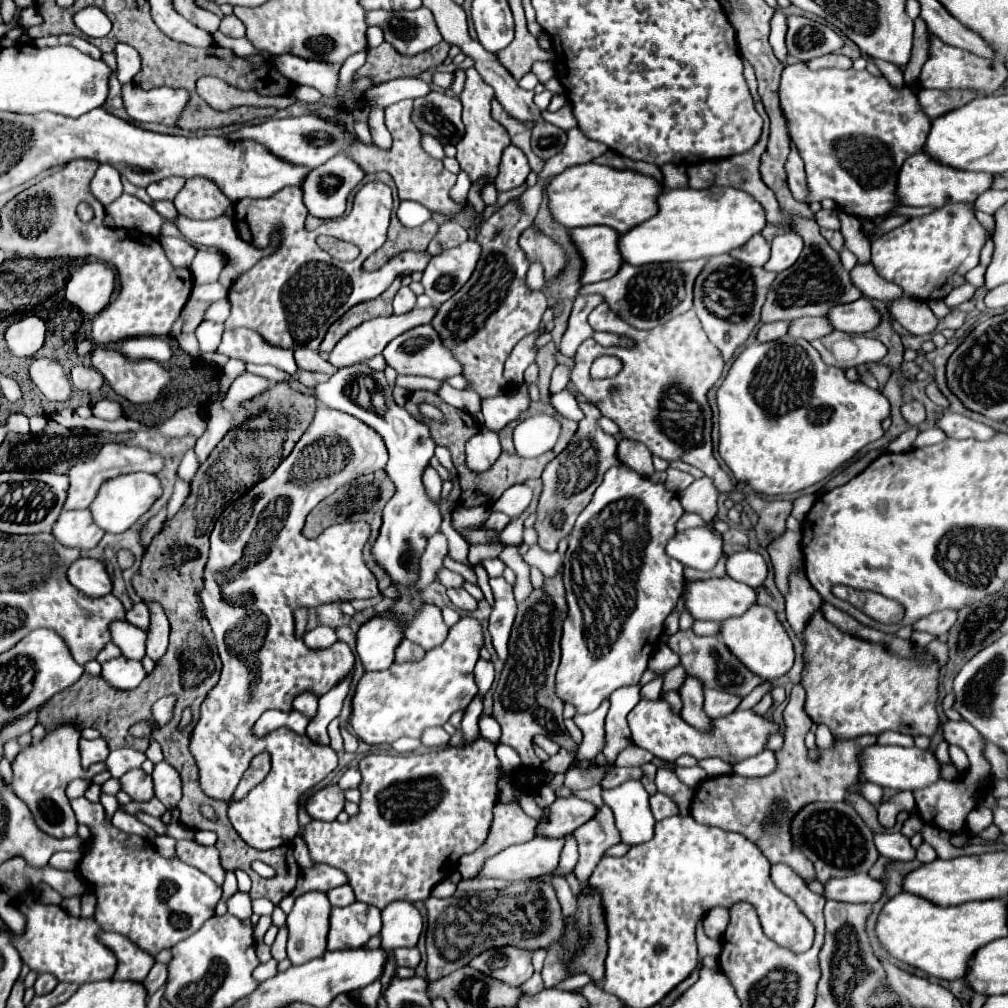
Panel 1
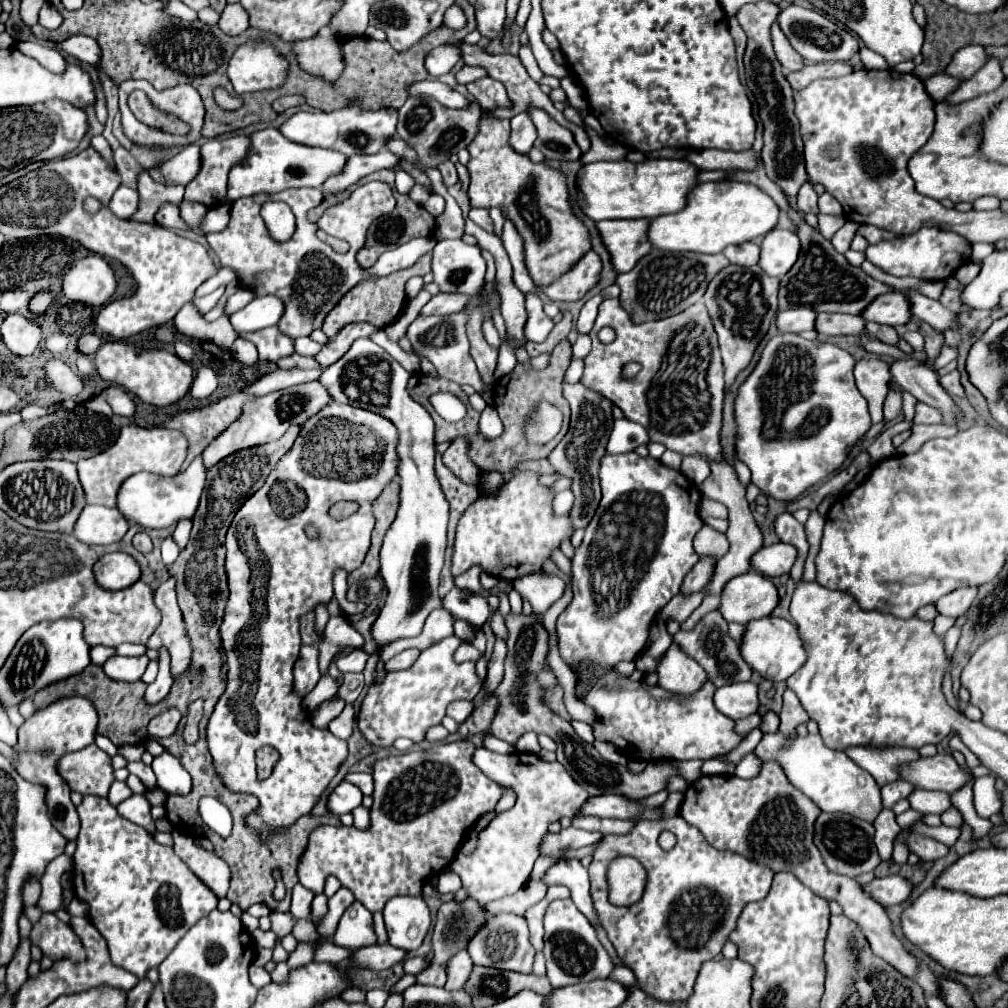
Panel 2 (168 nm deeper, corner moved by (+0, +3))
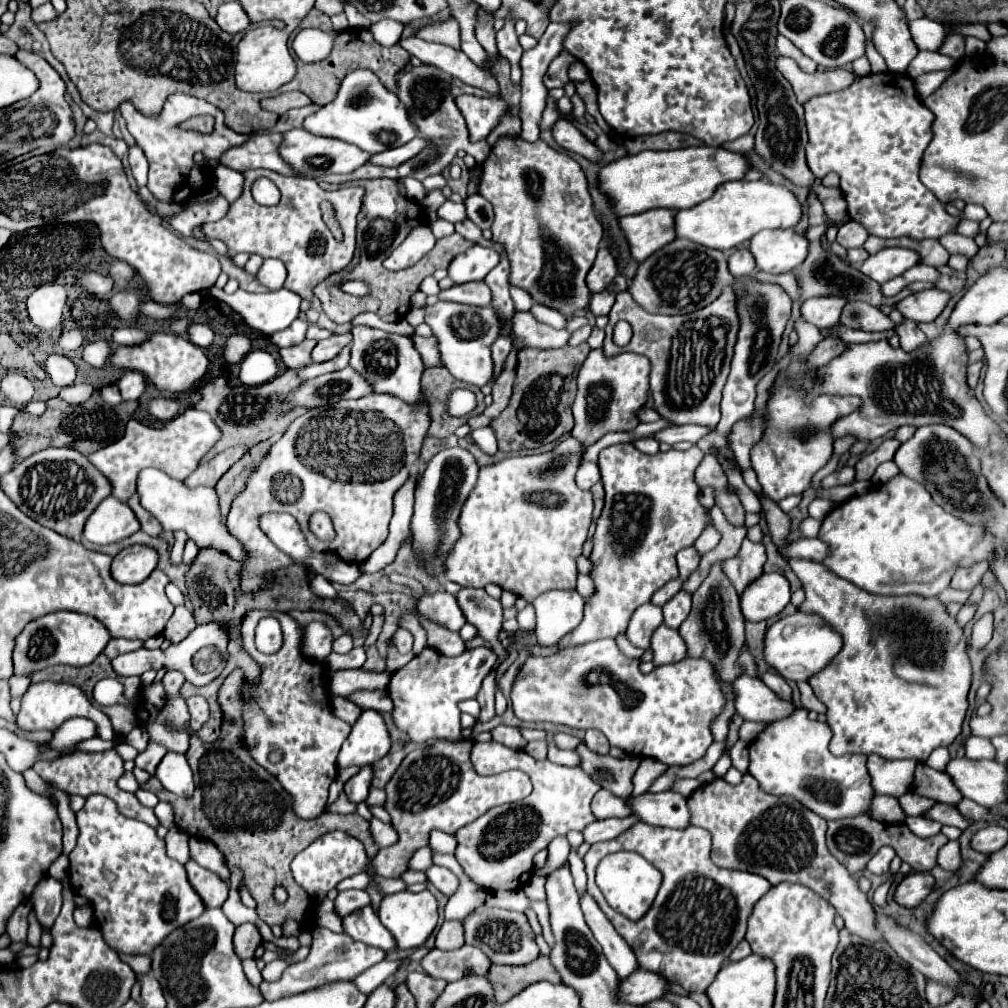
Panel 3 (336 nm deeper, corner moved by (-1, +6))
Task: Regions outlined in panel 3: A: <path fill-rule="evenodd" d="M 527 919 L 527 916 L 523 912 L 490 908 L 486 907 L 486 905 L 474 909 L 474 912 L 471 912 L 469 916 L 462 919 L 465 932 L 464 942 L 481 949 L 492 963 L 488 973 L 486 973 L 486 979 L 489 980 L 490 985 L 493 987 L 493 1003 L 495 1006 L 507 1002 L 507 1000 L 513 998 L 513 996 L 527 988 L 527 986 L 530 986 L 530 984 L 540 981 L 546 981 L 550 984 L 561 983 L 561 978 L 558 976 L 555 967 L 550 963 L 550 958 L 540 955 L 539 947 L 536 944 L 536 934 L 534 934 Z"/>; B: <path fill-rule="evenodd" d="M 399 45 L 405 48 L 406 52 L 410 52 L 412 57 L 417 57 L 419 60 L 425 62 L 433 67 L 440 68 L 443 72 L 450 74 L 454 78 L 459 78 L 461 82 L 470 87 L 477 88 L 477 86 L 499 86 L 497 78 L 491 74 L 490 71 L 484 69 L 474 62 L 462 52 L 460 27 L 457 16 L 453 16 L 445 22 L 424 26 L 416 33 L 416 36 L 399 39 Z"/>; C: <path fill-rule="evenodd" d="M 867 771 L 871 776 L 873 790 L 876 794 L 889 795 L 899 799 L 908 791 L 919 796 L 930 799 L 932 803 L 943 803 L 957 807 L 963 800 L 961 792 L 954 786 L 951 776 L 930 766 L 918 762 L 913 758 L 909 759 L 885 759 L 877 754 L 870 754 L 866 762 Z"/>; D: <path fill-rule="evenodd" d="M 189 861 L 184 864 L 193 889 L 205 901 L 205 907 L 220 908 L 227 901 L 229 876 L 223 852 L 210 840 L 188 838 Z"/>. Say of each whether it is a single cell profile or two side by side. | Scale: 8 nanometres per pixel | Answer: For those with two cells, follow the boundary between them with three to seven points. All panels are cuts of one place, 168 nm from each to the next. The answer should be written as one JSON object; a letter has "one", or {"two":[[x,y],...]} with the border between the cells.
{"A":{"two":[[540,955],[525,965],[492,964]]},"B":{"two":[[416,34],[427,41],[444,43],[459,50]]},"C":{"two":[[918,762],[913,771],[910,790]]},"D":{"two":[[190,857],[192,856],[204,867],[215,871],[227,883]]}}

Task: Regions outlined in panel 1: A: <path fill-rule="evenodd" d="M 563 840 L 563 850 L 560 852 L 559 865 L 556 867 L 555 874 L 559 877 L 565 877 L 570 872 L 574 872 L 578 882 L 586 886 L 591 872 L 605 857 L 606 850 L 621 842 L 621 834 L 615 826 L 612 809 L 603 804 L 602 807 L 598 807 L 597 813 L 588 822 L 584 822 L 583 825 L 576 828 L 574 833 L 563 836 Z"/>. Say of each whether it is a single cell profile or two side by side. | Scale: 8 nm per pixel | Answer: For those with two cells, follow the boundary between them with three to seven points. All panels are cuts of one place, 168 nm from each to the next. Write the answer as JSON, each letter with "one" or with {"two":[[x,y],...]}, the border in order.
{"A":{"two":[[574,833],[578,857],[573,871]]}}

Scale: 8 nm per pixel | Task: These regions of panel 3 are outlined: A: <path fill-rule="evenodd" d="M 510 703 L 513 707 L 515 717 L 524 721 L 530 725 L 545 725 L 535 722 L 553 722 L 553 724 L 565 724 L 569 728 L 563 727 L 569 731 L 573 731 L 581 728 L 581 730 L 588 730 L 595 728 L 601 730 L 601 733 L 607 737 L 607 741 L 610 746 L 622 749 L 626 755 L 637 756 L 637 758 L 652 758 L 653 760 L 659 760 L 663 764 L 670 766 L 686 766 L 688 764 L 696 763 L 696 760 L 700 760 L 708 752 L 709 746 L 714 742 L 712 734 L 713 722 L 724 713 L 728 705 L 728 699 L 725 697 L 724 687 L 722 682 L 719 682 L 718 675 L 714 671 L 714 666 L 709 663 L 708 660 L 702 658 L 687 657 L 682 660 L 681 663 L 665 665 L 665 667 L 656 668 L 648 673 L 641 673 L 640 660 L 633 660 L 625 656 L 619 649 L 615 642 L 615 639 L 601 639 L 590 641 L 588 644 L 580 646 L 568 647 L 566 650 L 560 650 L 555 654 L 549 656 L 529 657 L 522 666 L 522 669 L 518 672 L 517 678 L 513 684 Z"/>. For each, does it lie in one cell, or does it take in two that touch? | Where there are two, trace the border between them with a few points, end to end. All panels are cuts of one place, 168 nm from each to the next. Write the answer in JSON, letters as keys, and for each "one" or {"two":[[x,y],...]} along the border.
{"A":"one"}

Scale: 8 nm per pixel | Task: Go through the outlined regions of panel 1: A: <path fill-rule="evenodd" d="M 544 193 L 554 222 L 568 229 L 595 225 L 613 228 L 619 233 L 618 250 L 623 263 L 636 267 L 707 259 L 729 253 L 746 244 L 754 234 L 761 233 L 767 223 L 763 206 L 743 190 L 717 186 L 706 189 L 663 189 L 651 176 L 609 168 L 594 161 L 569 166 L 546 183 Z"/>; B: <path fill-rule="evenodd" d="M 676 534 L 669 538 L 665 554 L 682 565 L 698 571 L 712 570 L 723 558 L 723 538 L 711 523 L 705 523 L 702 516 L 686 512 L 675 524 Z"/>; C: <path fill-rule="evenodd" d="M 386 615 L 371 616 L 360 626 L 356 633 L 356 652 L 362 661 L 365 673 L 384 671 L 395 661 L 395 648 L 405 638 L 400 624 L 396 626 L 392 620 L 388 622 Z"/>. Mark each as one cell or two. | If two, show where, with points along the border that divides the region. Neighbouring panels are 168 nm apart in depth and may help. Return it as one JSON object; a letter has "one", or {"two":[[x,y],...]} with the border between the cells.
{"A":{"two":[[663,189],[655,198],[657,206],[655,212],[648,219],[619,234]]},"B":{"two":[[705,524],[688,527],[677,532]]},"C":"one"}

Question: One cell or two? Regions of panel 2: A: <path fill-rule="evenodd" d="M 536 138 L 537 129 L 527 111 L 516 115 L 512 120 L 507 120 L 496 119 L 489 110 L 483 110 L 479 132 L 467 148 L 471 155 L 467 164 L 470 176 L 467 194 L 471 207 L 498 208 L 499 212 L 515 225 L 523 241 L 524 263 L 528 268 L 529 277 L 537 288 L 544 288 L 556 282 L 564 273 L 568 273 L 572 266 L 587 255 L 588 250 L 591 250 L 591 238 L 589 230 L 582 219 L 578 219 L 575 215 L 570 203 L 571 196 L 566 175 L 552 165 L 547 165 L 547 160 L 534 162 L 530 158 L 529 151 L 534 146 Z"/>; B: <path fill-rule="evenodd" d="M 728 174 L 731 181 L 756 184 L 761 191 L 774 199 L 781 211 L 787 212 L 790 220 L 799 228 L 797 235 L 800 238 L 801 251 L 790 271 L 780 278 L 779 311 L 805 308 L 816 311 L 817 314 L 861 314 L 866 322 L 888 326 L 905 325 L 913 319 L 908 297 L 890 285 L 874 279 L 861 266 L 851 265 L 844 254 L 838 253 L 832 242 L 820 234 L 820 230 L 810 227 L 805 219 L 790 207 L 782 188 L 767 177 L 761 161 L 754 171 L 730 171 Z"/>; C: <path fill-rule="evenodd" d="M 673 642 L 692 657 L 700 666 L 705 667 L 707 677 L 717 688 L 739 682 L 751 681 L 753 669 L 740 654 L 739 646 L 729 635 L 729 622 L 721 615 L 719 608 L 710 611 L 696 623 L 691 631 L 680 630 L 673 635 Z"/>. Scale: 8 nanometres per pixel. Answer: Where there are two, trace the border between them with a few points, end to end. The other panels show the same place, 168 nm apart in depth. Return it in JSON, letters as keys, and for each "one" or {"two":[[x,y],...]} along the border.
{"A":{"two":[[510,120],[509,144],[521,153],[528,154]]},"B":{"two":[[895,291],[880,294],[860,313]]},"C":"one"}

